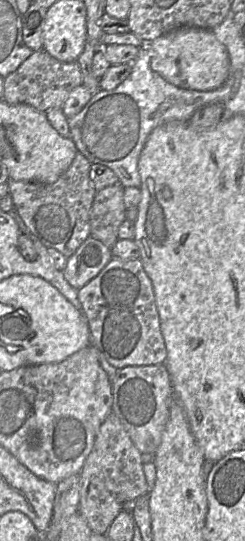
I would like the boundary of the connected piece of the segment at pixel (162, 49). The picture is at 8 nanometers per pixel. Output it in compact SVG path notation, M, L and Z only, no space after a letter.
M183 26L145 43L150 51L152 70L179 88L210 91L221 87L228 79L228 51L210 29Z

